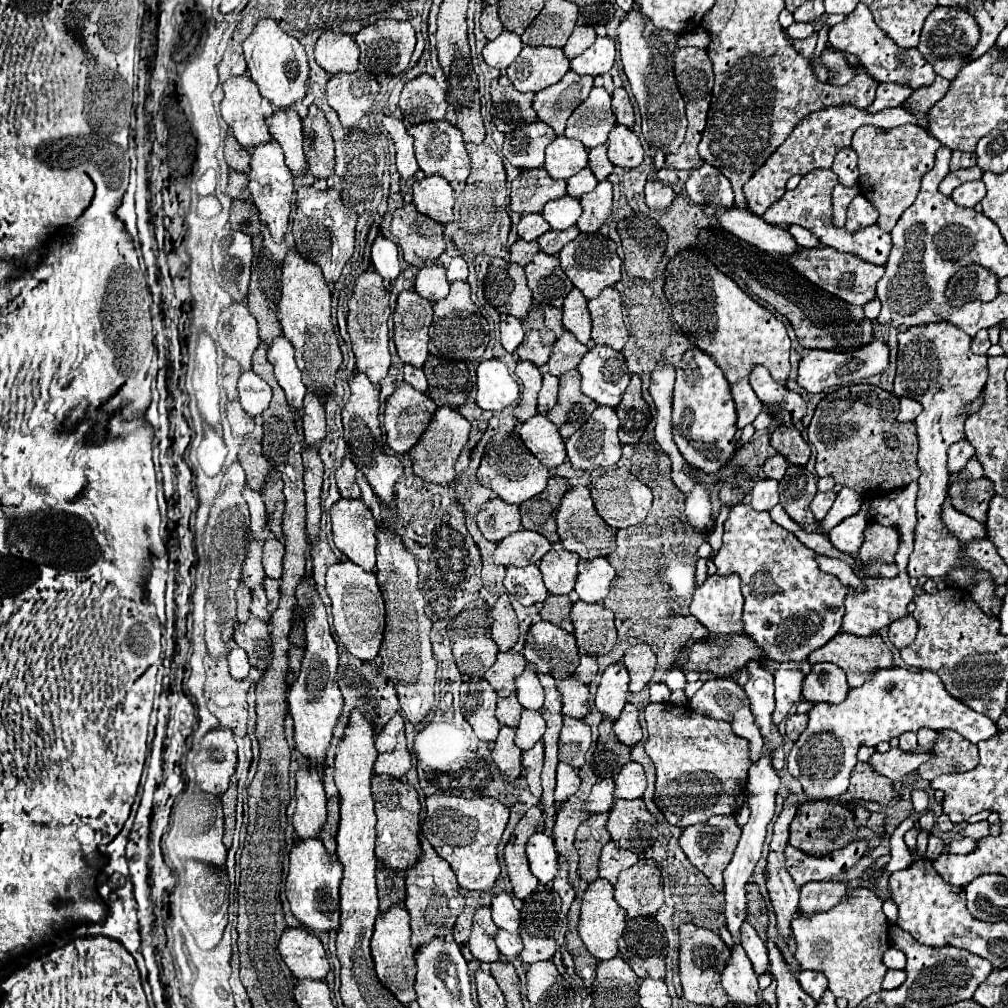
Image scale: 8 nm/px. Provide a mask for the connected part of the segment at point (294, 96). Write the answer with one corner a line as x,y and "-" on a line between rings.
263,17
251,35
243,41
243,55
249,65
249,77
257,83
263,97
267,97
275,107
291,107
305,97
305,83
309,77
309,63
303,45
287,35
273,17

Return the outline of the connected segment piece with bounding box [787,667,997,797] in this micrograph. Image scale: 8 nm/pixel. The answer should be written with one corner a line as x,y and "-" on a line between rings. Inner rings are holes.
899,667
877,669
877,673
865,685
851,689
843,703
815,703
807,717
807,729
799,735
787,755
787,771
801,781
807,797
843,795
849,787
849,775
857,763
857,751
861,745
875,747
881,741
889,741
891,737
899,737
907,731
919,731
923,727
933,731
953,729
971,743
985,741
997,733
995,721
989,721
989,717
975,713
961,701
953,699
935,673
-
885,709
893,713
885,715
-
885,721
893,723
893,733

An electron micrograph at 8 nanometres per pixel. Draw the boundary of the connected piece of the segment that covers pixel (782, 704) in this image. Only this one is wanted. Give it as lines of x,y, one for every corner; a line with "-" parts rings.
779,669
775,673
775,711
773,711
773,723
779,725
793,705
801,699
801,683
803,673
791,671
791,669

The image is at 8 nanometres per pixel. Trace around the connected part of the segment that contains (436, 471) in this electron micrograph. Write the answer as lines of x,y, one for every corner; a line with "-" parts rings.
437,407
433,419
429,421
427,431
421,435
421,439
413,445
413,449
409,451
411,455
411,463
413,463
413,471
417,477
431,481
431,483
449,483
455,477
455,461
461,453
461,449
467,443
471,431
471,423
455,409
451,407

